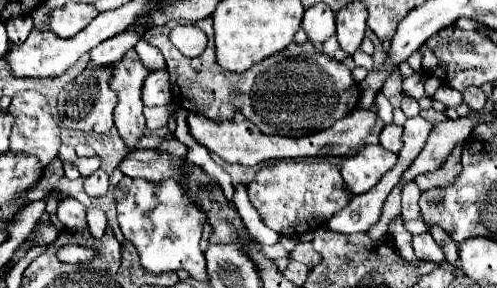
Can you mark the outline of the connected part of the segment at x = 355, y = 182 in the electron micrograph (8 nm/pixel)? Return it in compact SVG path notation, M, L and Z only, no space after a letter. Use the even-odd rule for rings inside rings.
M364 145L356 155L342 159L340 173L344 187L350 195L362 195L370 191L380 177L392 169L396 155L386 151L382 145Z

